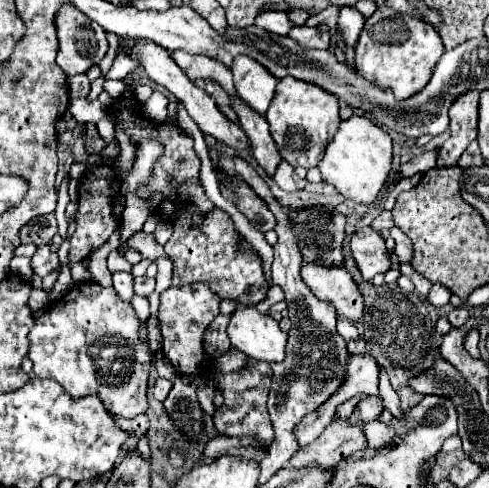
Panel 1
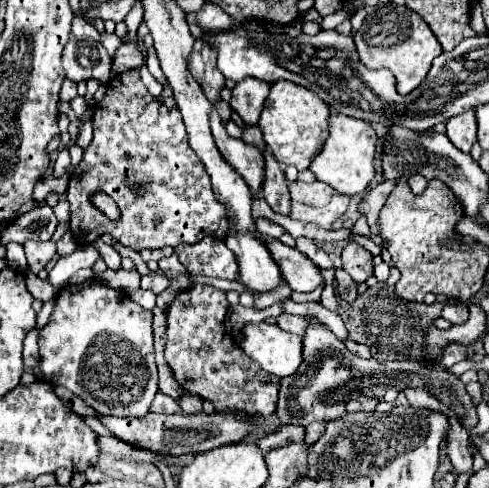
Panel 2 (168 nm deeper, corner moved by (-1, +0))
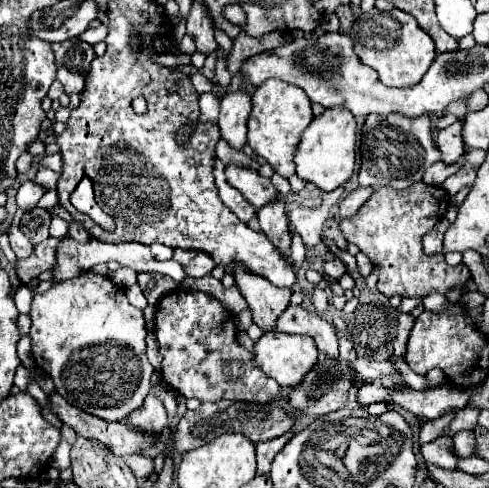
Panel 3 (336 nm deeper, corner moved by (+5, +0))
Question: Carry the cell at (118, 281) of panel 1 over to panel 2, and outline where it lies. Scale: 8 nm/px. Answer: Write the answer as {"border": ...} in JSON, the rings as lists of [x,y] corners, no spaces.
{"border":[[[97,239],[93,245],[101,251],[101,257],[103,257],[103,261],[107,263],[109,269],[113,269],[113,271],[121,269],[121,259],[123,259],[123,257],[121,257],[121,255],[111,247],[111,245],[105,245],[101,239]]]}

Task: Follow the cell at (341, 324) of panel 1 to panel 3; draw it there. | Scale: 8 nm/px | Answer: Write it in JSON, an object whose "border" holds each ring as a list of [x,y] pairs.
{"border":[[[292,230],[292,232],[291,259],[296,265],[301,266],[304,263],[306,249],[300,235],[295,230]]]}

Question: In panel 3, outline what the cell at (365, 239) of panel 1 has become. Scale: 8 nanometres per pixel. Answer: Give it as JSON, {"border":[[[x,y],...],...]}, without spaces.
{"border":[[[329,259],[329,261],[325,261],[325,265],[323,265],[323,273],[327,275],[327,277],[331,277],[331,279],[339,279],[343,273],[345,273],[345,263],[341,261],[341,259]]]}

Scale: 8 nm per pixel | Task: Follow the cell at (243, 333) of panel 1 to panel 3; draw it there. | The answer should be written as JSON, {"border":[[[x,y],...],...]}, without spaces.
{"border":[[[267,333],[255,343],[257,367],[281,387],[297,387],[317,365],[315,341],[307,335]]]}

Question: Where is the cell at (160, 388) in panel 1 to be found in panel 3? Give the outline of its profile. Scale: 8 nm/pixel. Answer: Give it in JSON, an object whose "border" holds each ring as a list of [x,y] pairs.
{"border":[[[151,391],[143,405],[137,409],[137,411],[131,411],[129,417],[125,419],[125,423],[129,427],[137,427],[141,431],[147,431],[147,433],[157,433],[161,435],[169,423],[167,419],[167,411],[163,407],[163,401]]]}

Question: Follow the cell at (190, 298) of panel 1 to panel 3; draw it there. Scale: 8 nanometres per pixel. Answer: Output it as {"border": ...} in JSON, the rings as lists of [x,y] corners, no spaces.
{"border":[[[171,291],[161,299],[155,311],[155,335],[159,341],[159,351],[163,355],[161,375],[167,385],[179,391],[183,397],[195,397],[199,401],[255,401],[255,403],[269,403],[279,393],[277,381],[269,379],[259,367],[253,367],[253,355],[239,345],[237,341],[237,325],[233,315],[213,297],[201,291]]]}

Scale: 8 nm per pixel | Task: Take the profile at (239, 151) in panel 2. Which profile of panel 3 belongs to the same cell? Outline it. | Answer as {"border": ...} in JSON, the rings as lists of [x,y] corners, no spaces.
{"border":[[[229,165],[225,167],[225,175],[229,185],[235,187],[251,203],[255,211],[265,207],[265,203],[273,203],[279,197],[279,193],[271,185],[271,179],[257,175],[257,171],[253,169]]]}

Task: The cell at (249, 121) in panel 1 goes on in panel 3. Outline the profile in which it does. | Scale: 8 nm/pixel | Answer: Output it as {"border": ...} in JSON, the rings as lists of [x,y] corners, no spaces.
{"border":[[[281,199],[275,203],[269,203],[257,213],[257,217],[259,217],[259,225],[265,237],[285,255],[285,259],[289,259],[291,257],[291,251],[289,251],[291,231],[285,217],[285,203]]]}

